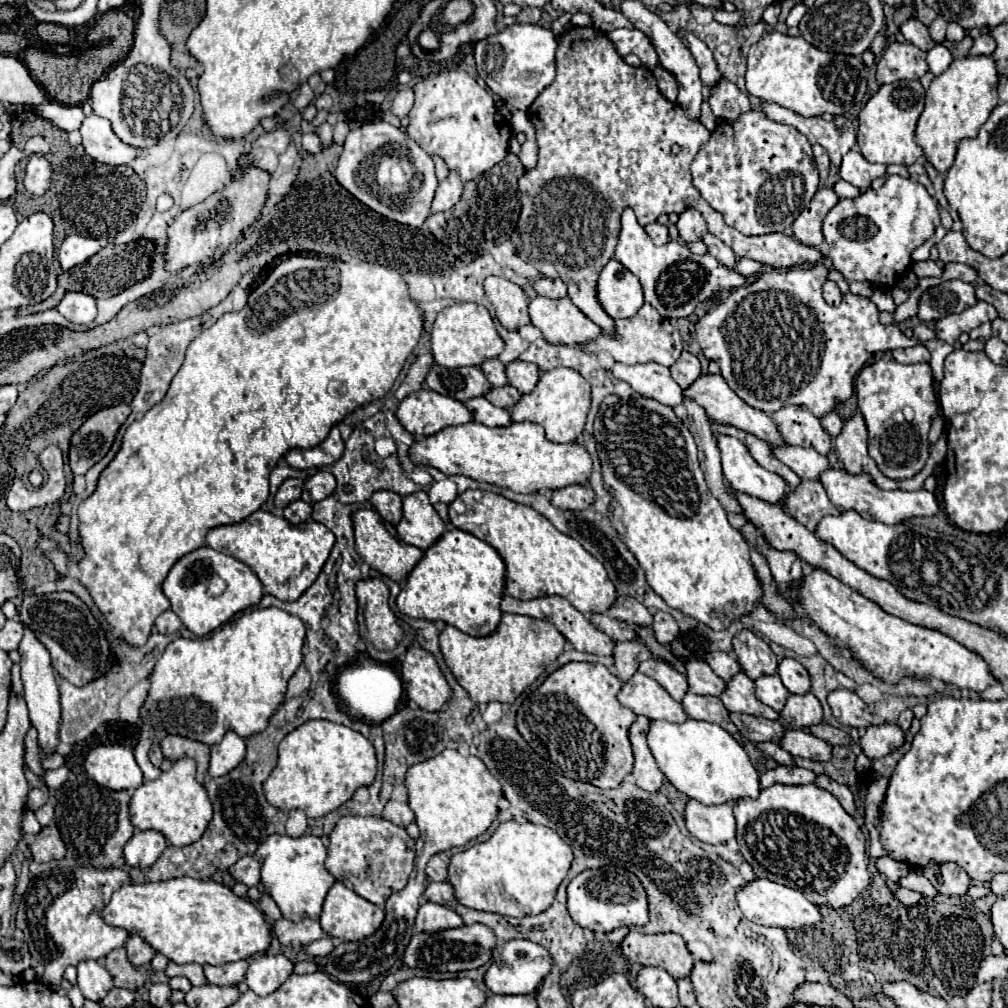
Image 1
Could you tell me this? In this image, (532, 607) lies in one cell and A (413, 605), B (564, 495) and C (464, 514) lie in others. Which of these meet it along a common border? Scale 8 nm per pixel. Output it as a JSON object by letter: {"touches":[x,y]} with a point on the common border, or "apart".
{"A":{"touches":[499,604]},"B":"apart","C":{"touches":[549,595]}}

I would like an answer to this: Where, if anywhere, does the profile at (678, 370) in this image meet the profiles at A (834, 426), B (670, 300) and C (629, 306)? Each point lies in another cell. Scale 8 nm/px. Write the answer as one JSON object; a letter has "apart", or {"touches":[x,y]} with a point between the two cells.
{"A":"apart","B":"apart","C":"apart"}

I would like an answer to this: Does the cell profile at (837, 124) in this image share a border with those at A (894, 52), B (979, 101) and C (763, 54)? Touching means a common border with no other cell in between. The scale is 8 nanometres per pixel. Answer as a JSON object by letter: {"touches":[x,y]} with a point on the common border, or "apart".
{"A":"apart","B":"apart","C":{"touches":[791,110]}}

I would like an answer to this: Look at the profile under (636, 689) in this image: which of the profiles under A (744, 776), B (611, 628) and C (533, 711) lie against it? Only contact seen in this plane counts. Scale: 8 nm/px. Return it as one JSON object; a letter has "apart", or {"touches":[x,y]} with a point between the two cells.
{"A":{"touches":[669,721]},"B":"apart","C":{"touches":[621,703]}}

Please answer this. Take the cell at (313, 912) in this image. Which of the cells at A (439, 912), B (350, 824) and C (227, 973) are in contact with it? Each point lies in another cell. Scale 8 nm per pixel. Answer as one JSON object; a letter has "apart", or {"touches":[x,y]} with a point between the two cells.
{"A":"apart","B":{"touches":[325,860]},"C":"apart"}

